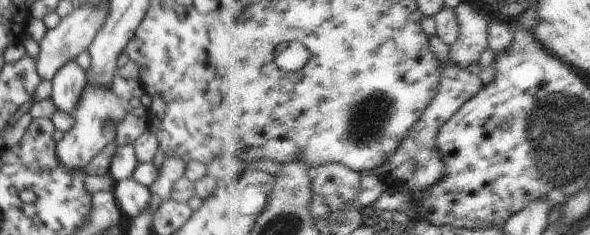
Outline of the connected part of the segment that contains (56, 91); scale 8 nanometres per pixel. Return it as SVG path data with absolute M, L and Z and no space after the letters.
M69 61L51 79L51 99L59 111L72 114L86 84L86 71L77 62Z

